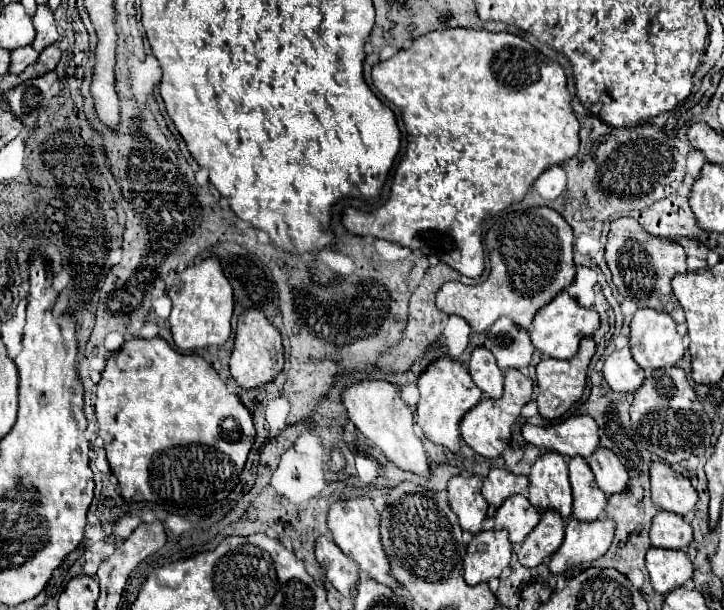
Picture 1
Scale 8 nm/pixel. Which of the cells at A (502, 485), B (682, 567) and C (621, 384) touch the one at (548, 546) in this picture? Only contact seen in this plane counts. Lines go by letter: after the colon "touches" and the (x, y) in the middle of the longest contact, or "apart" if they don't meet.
A: apart
B: apart
C: apart

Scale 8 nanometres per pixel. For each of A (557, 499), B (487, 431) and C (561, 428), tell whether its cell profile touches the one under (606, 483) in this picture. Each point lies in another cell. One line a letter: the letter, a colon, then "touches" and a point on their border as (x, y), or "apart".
A: apart
B: apart
C: touches (593, 451)

